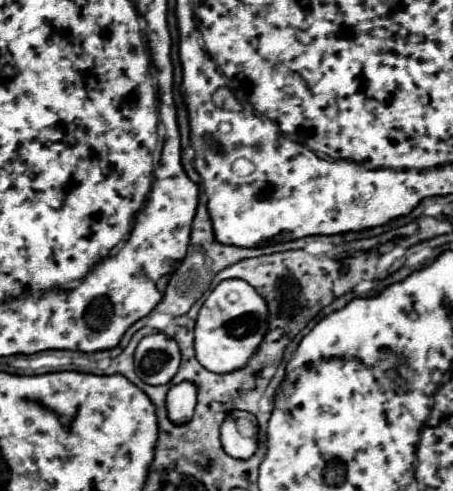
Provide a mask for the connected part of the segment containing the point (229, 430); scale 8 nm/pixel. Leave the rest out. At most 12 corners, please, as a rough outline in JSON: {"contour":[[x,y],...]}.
{"contour":[[234,410],[222,422],[220,440],[228,456],[248,460],[258,450],[258,424],[254,436],[244,436],[236,420],[256,420]]}

